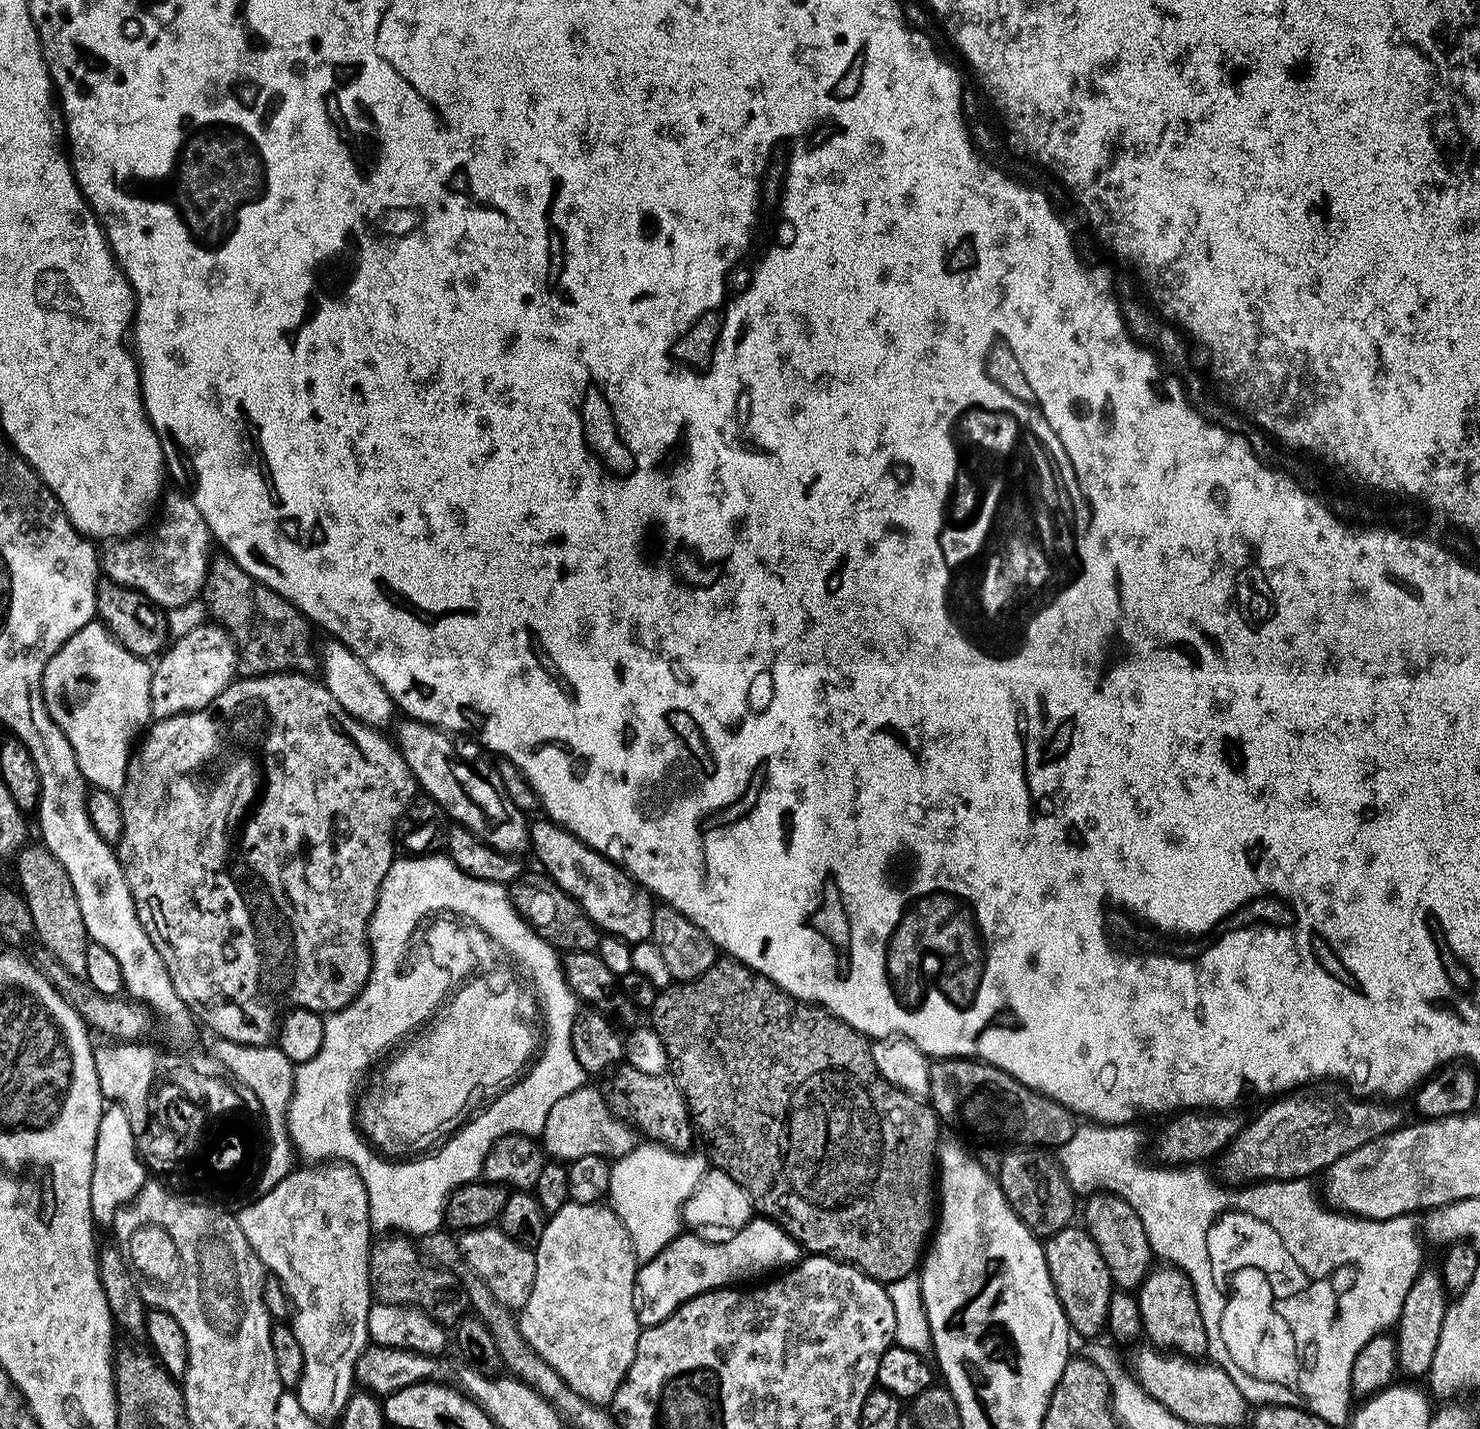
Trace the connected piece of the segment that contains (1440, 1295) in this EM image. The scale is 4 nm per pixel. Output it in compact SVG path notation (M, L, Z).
M1421 1267L1414 1278L1414 1286L1406 1293L1406 1302L1402 1302L1402 1314L1396 1319L1394 1335L1398 1350L1397 1369L1408 1376L1427 1377L1434 1362L1434 1353L1438 1350L1438 1338L1442 1335L1442 1322L1448 1313L1450 1297L1444 1289L1439 1267Z

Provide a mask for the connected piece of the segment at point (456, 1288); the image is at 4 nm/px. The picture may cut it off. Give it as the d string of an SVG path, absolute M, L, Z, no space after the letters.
M384 1234L373 1243L368 1254L368 1281L372 1284L373 1297L379 1303L409 1304L445 1326L455 1325L470 1308L464 1285L456 1275L429 1264L421 1257L419 1247L404 1234Z

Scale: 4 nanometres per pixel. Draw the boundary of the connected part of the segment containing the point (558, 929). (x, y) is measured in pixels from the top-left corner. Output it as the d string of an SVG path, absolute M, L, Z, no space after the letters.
M521 871L520 877L508 888L514 910L539 936L561 953L594 952L602 935L596 923L578 906L573 896L567 896L543 871Z

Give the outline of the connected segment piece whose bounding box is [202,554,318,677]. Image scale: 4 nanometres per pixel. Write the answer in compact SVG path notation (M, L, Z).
M220 554L209 563L202 599L208 609L209 617L220 627L225 628L232 641L236 643L238 664L245 677L273 676L275 672L312 674L317 671L318 656L314 650L312 653L314 628L308 617L304 616L289 600L255 580L250 574L246 574L246 570L242 570L242 566L238 566L238 562L234 562L231 556Z

